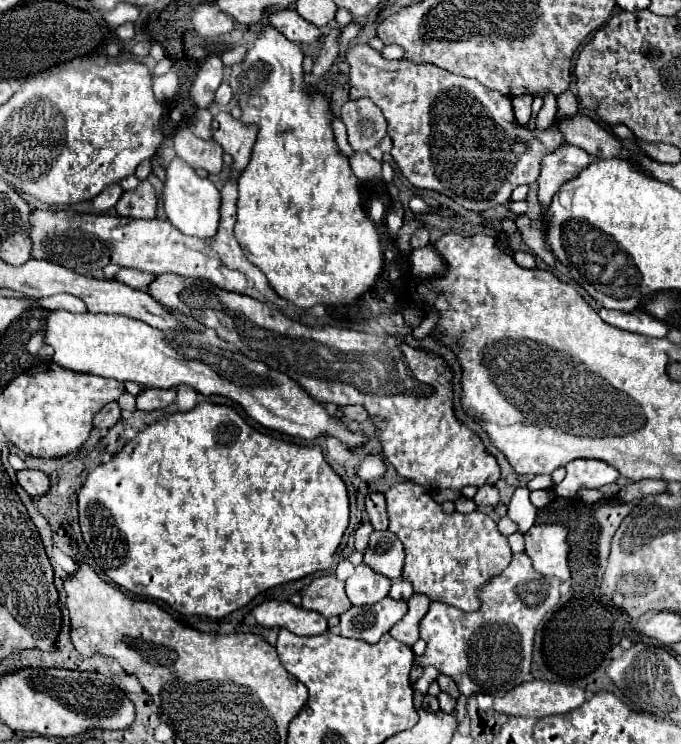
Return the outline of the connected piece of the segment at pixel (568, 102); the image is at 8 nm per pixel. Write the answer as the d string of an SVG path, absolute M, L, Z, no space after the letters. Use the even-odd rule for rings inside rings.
M568 90L558 96L558 114L564 114L564 118L572 118L574 112L578 112L578 102L576 96Z

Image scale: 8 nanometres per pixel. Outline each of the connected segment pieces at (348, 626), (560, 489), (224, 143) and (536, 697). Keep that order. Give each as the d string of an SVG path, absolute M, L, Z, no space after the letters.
M388 596L372 606L352 606L340 616L340 636L376 644L404 614L406 602Z
M572 460L566 466L566 478L556 486L556 494L572 498L580 488L602 488L616 482L618 470L602 460Z
M220 112L214 116L212 132L214 132L214 140L224 148L224 152L228 152L234 158L232 176L238 176L248 164L252 146L256 142L256 128L244 126L228 112Z
M530 680L502 698L494 698L494 710L506 716L542 718L550 714L568 714L586 702L584 690L578 686Z

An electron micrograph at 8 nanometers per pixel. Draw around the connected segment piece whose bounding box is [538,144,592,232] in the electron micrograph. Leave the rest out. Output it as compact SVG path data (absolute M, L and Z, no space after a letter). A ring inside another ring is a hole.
M564 144L560 150L544 158L542 174L538 178L538 202L542 206L538 222L542 232L548 230L546 212L548 212L548 202L552 202L552 194L556 194L556 190L560 190L560 186L564 186L568 178L576 178L576 174L584 170L588 162L592 162L592 156L582 148L576 148L570 144Z

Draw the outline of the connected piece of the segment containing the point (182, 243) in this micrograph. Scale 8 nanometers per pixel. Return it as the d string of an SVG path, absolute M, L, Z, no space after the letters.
M232 178L220 190L222 208L220 208L220 228L216 238L202 240L184 236L168 220L134 220L110 214L80 214L74 210L40 210L34 208L28 224L32 238L32 258L56 262L64 268L76 272L100 272L108 264L120 264L124 268L138 268L142 272L166 274L174 272L188 278L208 278L212 284L224 290L246 294L262 302L274 302L276 306L286 306L288 302L278 298L264 274L256 270L246 258L236 242L232 228L236 222L236 184L238 178Z

